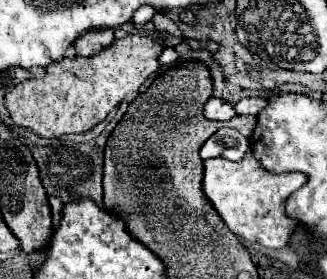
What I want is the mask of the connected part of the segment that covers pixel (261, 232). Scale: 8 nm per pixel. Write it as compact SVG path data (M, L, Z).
M248 154L240 162L228 162L222 158L204 160L204 178L202 178L202 192L208 202L214 206L218 216L224 224L242 240L246 242L260 242L266 248L282 248L288 244L290 234L296 226L292 218L284 212L286 198L304 186L306 176L292 172L292 174L270 174L260 168L260 162Z

